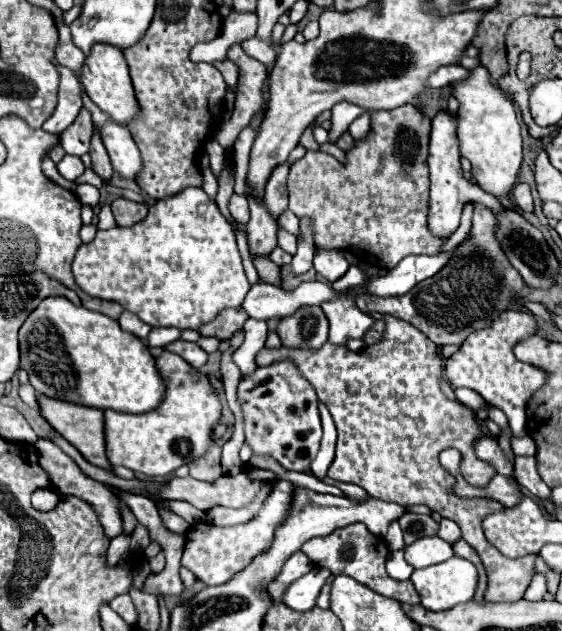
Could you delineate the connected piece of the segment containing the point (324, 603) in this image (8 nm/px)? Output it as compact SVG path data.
M331 576L328 582L324 585L319 598L317 599L316 606L322 609L329 609L330 608L330 589L332 586L332 582L335 576Z

